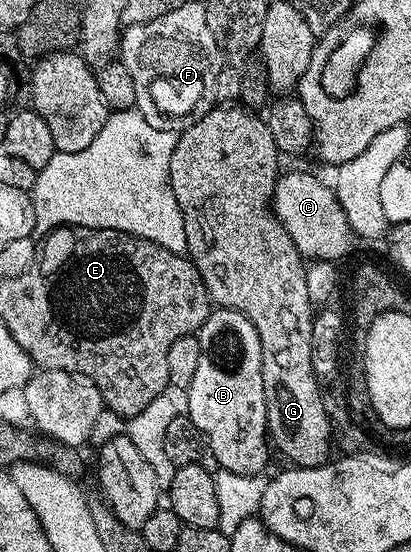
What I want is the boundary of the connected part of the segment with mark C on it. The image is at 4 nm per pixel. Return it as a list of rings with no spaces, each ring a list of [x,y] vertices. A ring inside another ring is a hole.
[[[304,171],[281,174],[274,187],[272,209],[284,223],[289,236],[304,259],[335,262],[350,249],[354,234],[344,216],[333,188]]]

